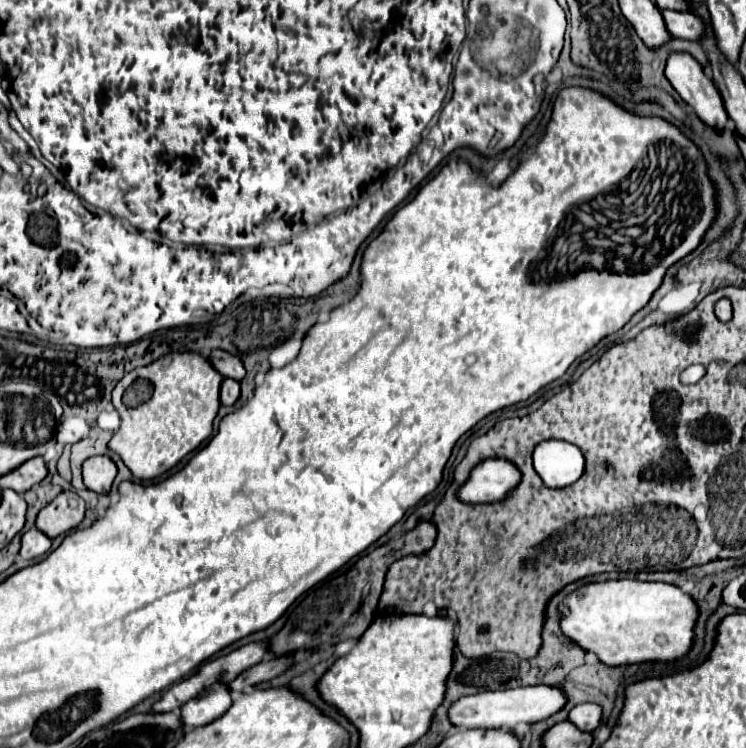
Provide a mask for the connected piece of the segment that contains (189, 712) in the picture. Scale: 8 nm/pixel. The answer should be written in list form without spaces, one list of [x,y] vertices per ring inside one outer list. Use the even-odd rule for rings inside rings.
[[[212,684],[210,688],[192,698],[190,702],[186,702],[182,706],[182,722],[190,728],[196,726],[204,726],[210,724],[212,720],[216,720],[218,716],[222,716],[222,712],[226,712],[226,708],[230,708],[232,704],[232,696],[230,696],[230,686],[228,684]]]

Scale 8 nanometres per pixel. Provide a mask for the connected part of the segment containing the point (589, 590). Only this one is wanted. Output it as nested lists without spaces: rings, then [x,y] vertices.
[[[608,580],[586,584],[564,600],[562,632],[584,650],[598,654],[608,666],[626,666],[642,662],[672,662],[686,656],[694,644],[694,628],[700,608],[696,600],[674,584],[642,582],[642,580]]]

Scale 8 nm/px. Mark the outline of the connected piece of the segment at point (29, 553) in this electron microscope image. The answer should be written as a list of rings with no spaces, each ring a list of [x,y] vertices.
[[[30,528],[24,536],[22,536],[22,548],[20,548],[20,556],[24,560],[34,560],[44,556],[50,550],[52,540],[42,534],[38,528]]]

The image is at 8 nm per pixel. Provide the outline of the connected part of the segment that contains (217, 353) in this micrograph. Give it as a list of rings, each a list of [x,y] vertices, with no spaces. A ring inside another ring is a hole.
[[[212,350],[210,352],[210,362],[214,364],[214,368],[224,376],[224,378],[232,378],[232,380],[242,380],[246,376],[246,368],[242,364],[242,360],[238,360],[238,356],[230,354],[230,352],[222,352],[222,350]]]

